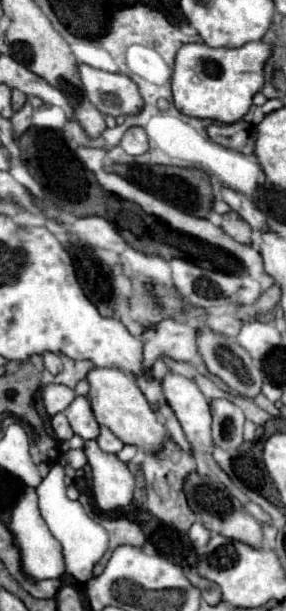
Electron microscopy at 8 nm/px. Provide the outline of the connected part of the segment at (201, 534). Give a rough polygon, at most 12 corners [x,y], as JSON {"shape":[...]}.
{"shape":[[201,522],[189,530],[195,548],[207,546],[211,532]]}

